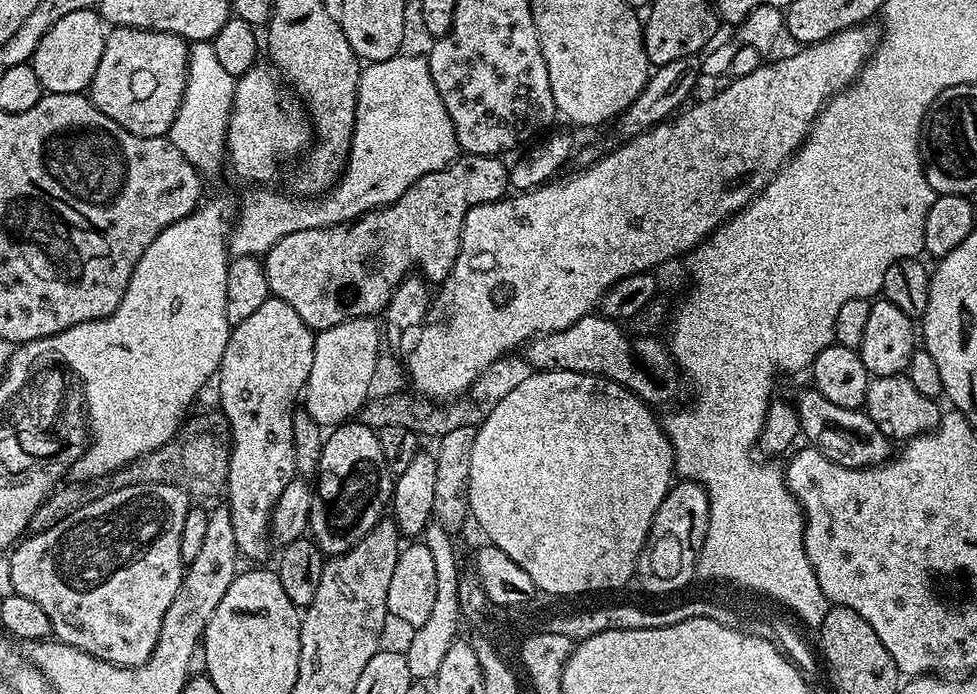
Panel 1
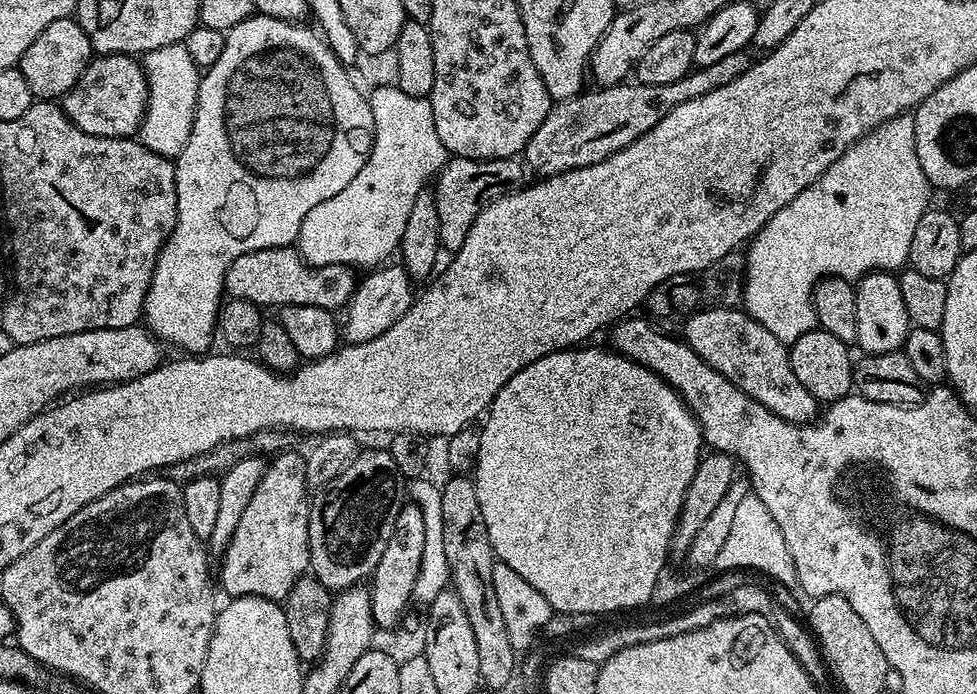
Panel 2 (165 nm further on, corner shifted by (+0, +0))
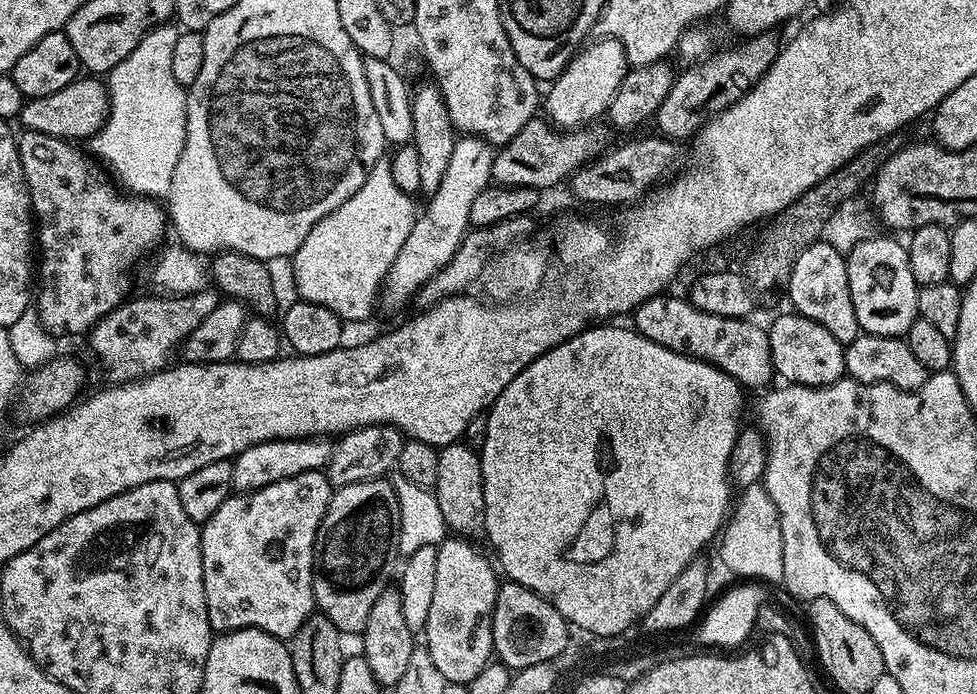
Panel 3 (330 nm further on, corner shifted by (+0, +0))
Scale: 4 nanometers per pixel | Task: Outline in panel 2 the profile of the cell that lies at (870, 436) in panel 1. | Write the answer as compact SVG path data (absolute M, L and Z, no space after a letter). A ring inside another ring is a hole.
M703 307L683 322L682 338L692 347L694 354L714 366L718 374L730 378L738 390L750 394L750 398L762 402L766 410L778 414L778 418L791 424L807 424L817 419L818 401L794 375L788 357L789 345L774 338L774 334L770 334L762 322L739 307Z

